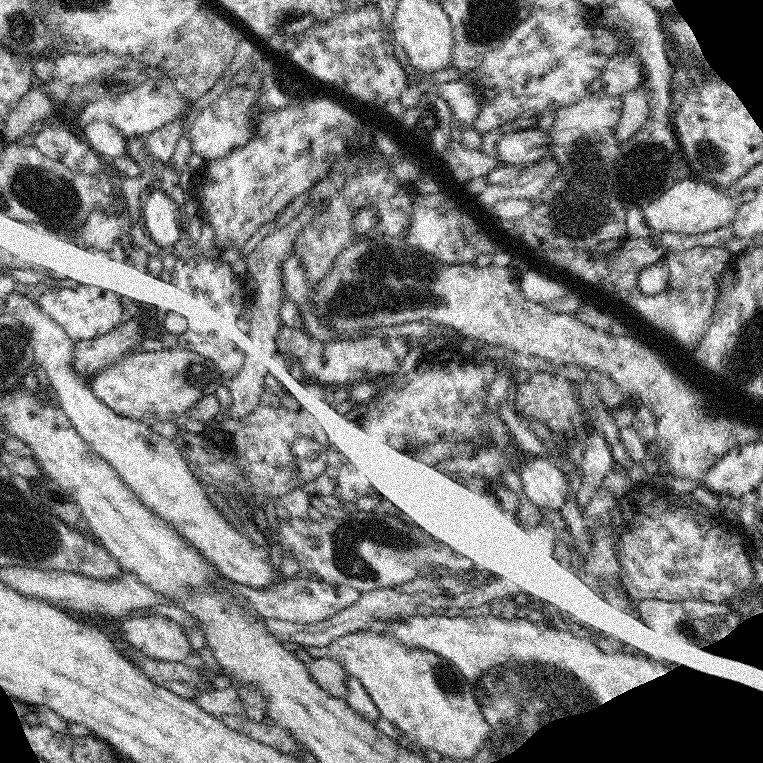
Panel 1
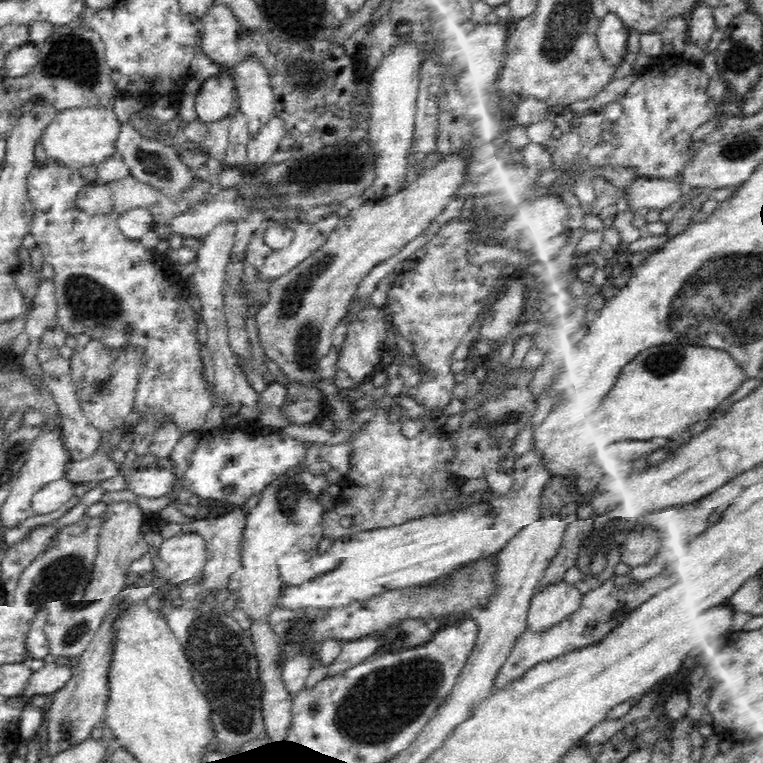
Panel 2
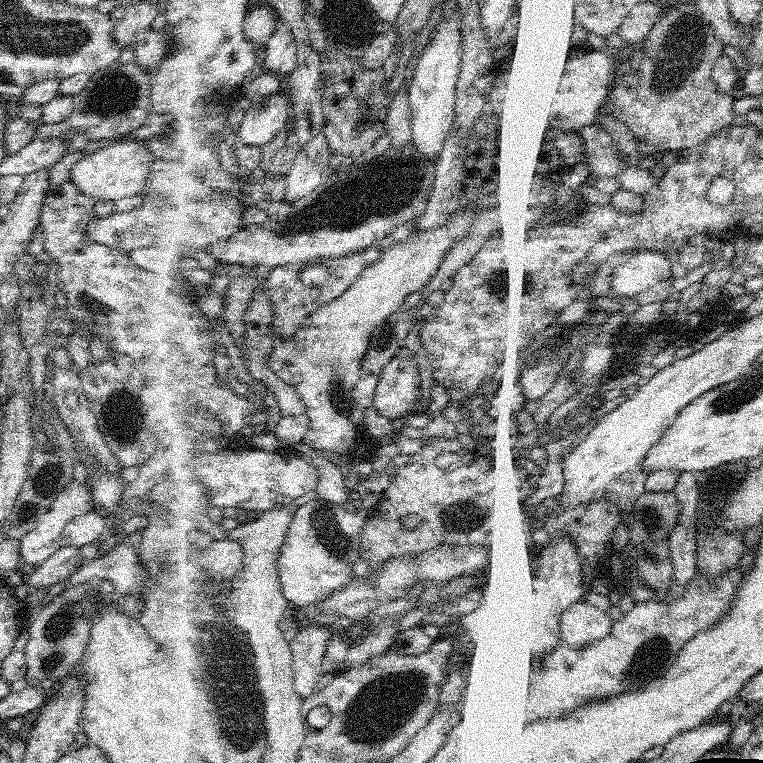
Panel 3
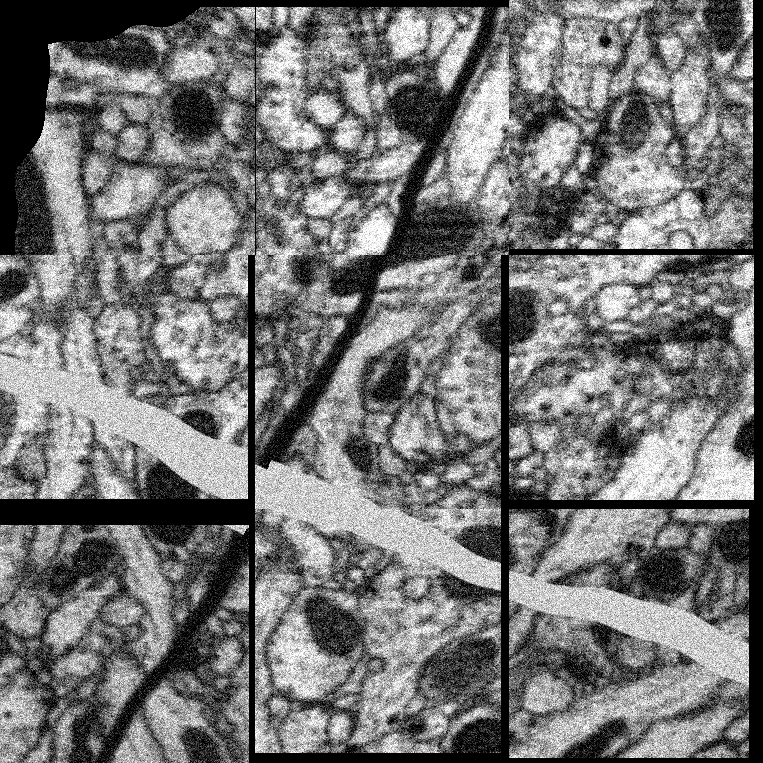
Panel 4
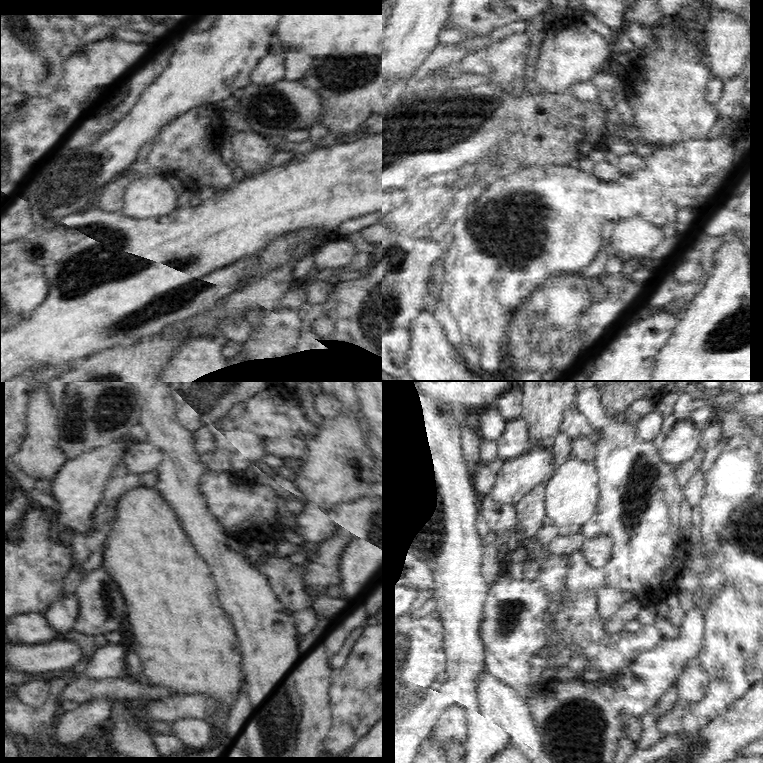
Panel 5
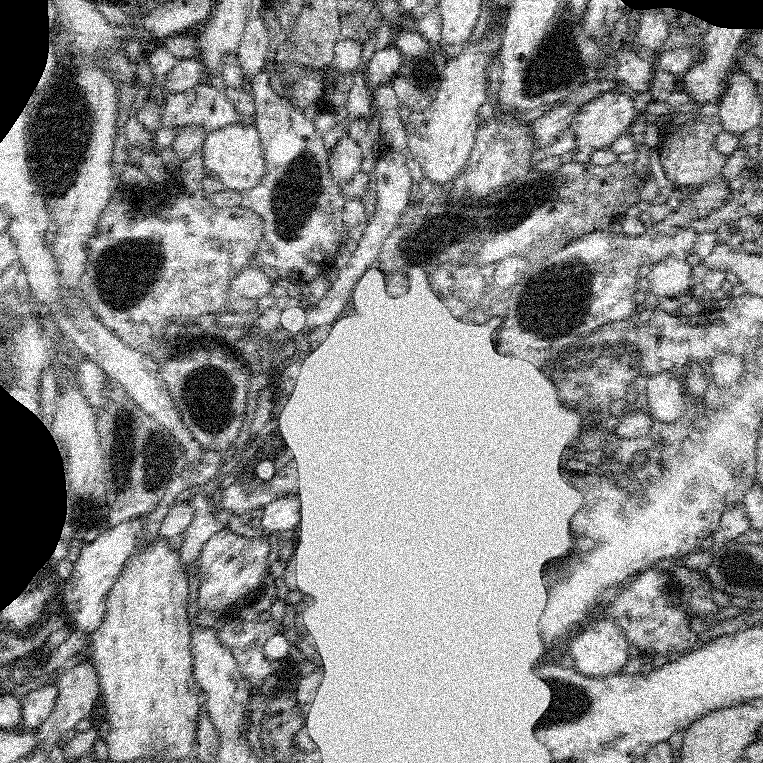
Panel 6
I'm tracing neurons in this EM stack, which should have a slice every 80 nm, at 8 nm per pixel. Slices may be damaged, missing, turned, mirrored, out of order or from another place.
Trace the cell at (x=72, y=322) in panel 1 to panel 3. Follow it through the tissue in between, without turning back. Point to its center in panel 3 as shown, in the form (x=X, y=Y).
(x=222, y=559)

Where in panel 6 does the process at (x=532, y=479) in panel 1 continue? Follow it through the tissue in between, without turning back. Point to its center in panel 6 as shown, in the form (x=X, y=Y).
(x=670, y=276)

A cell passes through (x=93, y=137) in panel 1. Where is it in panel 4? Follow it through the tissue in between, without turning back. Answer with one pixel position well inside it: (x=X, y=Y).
(x=125, y=611)

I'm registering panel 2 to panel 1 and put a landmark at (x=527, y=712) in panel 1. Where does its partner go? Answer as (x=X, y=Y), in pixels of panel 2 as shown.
(x=720, y=311)

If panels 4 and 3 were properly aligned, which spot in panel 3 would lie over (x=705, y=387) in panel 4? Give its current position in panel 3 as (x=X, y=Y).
(x=708, y=354)

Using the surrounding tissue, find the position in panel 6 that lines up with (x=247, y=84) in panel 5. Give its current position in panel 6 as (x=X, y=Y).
(x=712, y=542)

